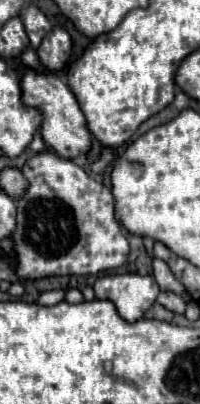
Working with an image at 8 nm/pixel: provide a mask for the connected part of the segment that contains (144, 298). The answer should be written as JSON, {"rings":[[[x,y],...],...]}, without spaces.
{"rings":[[[135,272],[99,276],[93,288],[95,296],[99,300],[111,300],[119,316],[127,322],[141,320],[161,292],[153,276],[141,276]]]}

